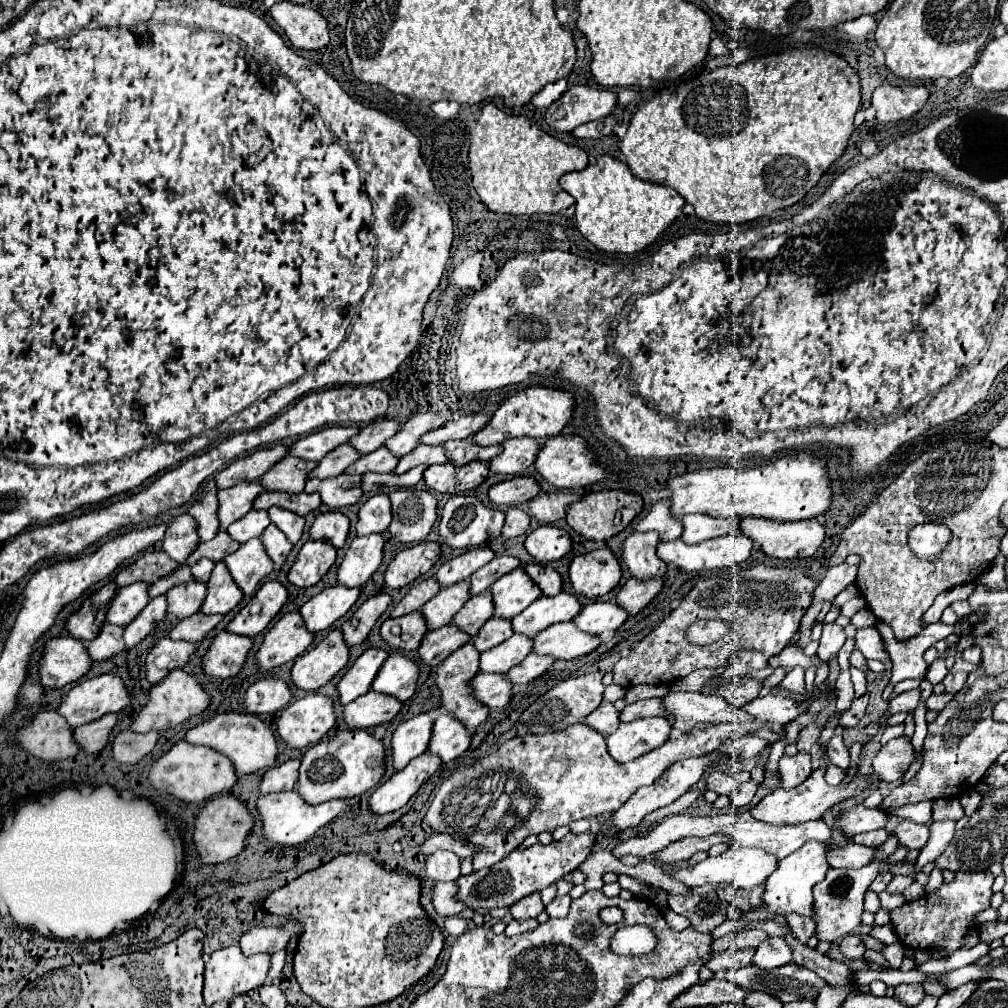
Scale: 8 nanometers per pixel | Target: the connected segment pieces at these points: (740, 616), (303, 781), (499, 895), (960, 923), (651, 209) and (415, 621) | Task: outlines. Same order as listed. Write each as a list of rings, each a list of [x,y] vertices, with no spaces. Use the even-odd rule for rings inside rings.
[[[754,566],[732,574],[720,574],[700,580],[672,614],[654,628],[626,658],[620,658],[612,670],[614,684],[622,688],[641,684],[672,684],[696,668],[720,668],[730,662],[740,650],[758,650],[764,656],[780,654],[798,632],[800,620],[812,602],[816,582],[796,568]],[[696,620],[722,620],[730,626],[730,634],[706,646],[696,646],[686,640],[686,628]]]
[[[342,730],[332,738],[324,738],[308,748],[302,756],[298,792],[310,804],[320,804],[334,798],[354,798],[374,788],[386,772],[386,750],[382,740],[366,730]]]
[[[568,832],[560,842],[550,842],[548,846],[544,844],[534,844],[526,850],[514,850],[510,852],[504,860],[492,866],[492,870],[482,868],[474,874],[462,876],[458,880],[458,898],[468,904],[472,910],[492,910],[492,908],[510,908],[516,900],[540,892],[546,886],[562,880],[566,874],[576,870],[592,852],[596,844],[596,834],[584,832],[584,834],[572,834]]]
[[[956,872],[950,884],[942,884],[936,892],[924,894],[912,902],[902,904],[890,912],[890,924],[902,942],[902,946],[912,950],[940,950],[948,958],[954,950],[964,946],[964,938],[978,926],[978,912],[990,908],[994,876],[990,872],[964,874]]]
[[[602,156],[596,164],[560,178],[560,186],[576,200],[576,228],[598,250],[612,254],[634,254],[652,244],[660,232],[682,214],[686,200],[672,188],[636,178],[628,164]]]
[[[410,612],[402,618],[388,618],[382,628],[380,634],[382,638],[396,650],[400,652],[412,652],[418,650],[424,634],[428,632],[426,628],[426,620],[424,616],[420,616],[422,612]]]

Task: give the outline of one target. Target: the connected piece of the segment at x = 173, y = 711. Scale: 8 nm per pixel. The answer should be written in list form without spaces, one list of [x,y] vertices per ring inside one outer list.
[[[180,668],[172,670],[170,676],[166,676],[160,684],[156,684],[150,690],[148,704],[134,718],[132,730],[144,734],[144,732],[150,732],[150,730],[168,730],[168,728],[174,728],[174,726],[182,724],[184,720],[188,720],[190,716],[202,714],[208,708],[208,704],[210,704],[210,696],[208,696],[208,692],[200,686],[200,682],[194,676],[186,674]]]

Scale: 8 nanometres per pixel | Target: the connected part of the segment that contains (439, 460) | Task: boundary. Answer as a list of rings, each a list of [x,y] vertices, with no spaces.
[[[420,444],[414,452],[400,458],[400,464],[396,466],[394,474],[404,474],[404,472],[408,472],[408,470],[420,466],[420,464],[432,466],[432,464],[446,464],[446,462],[448,462],[448,456],[446,456],[442,446],[424,446],[424,444]]]

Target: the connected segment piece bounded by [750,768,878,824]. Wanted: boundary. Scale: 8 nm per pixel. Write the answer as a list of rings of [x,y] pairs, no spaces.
[[[818,768],[808,776],[808,780],[804,780],[800,786],[796,786],[792,790],[776,788],[772,794],[762,798],[762,802],[758,806],[750,808],[750,814],[756,820],[768,822],[768,824],[802,824],[802,822],[810,822],[810,820],[820,820],[824,816],[824,812],[834,808],[836,804],[840,804],[844,800],[860,798],[860,794],[866,792],[868,788],[872,788],[876,784],[876,780],[878,778],[874,778],[874,776],[854,776],[852,780],[842,780],[838,786],[828,786],[824,782],[824,768]]]

